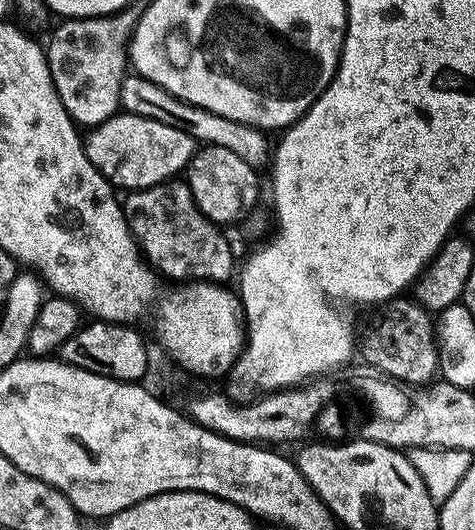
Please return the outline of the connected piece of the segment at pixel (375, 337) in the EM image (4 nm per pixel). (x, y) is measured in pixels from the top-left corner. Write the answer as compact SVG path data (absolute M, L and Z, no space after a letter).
M396 298L376 312L379 313L363 332L362 359L395 380L404 380L407 384L428 383L436 375L439 355L435 345L435 325L429 319L427 309L420 308L414 299Z

